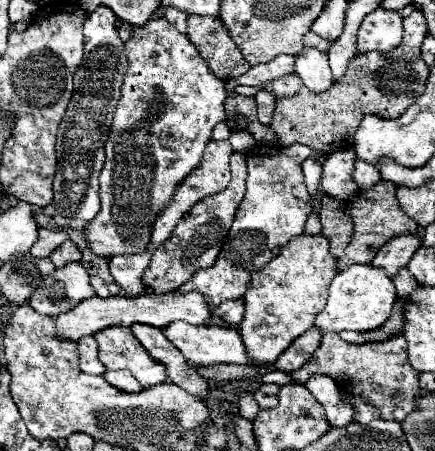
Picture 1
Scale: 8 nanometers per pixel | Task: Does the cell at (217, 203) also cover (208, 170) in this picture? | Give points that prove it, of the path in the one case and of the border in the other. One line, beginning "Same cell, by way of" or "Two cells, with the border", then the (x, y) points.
Two cells, with the border (197, 204), (199, 200), (203, 200), (203, 198), (211, 196), (211, 194), (217, 194), (217, 192), (227, 188), (229, 182), (231, 182), (231, 177)

